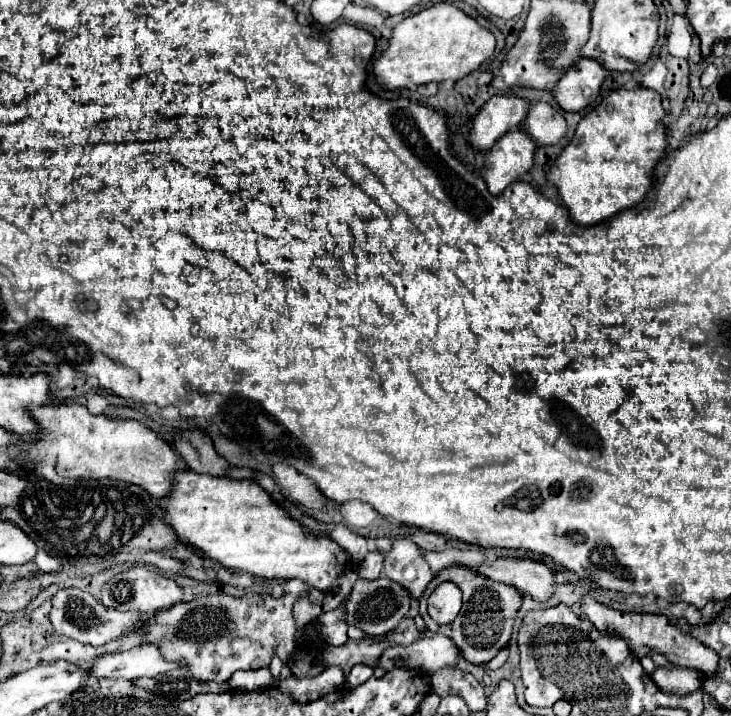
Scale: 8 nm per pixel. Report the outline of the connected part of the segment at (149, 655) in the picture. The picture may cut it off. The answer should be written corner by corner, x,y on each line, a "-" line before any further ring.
143,644
125,652
113,652
97,658
91,664
89,676
135,680
141,676
155,678
157,674
163,674
171,668
175,668
175,664
163,660
163,656
159,654
159,648
155,648
153,644

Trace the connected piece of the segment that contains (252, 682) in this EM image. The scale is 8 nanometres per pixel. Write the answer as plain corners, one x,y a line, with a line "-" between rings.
263,668
259,672
235,672
227,684
231,690
265,690
271,686
271,682
273,676
269,668

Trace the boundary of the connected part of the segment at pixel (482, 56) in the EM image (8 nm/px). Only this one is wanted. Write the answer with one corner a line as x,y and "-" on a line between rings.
437,4
405,18
395,26
389,48
373,64
373,72
377,76
377,82
389,90
415,90
419,84
439,84
445,80
457,82
475,72
487,58
491,58
495,46
495,36
487,28
479,26
477,20
451,4

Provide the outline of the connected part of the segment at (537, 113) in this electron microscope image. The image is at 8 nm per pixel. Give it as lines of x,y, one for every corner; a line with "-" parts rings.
535,102
531,104
525,124
521,124
521,128
539,144
557,144
567,132
567,122
563,114
551,104

